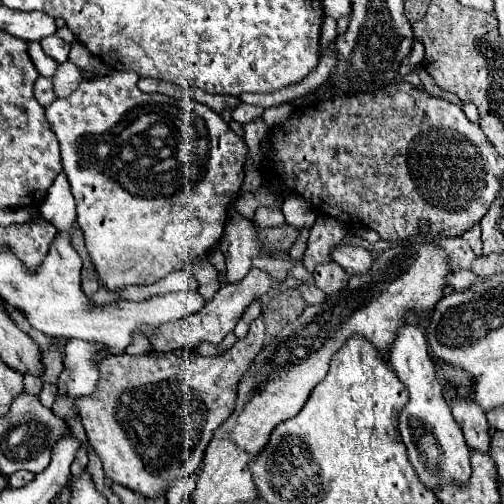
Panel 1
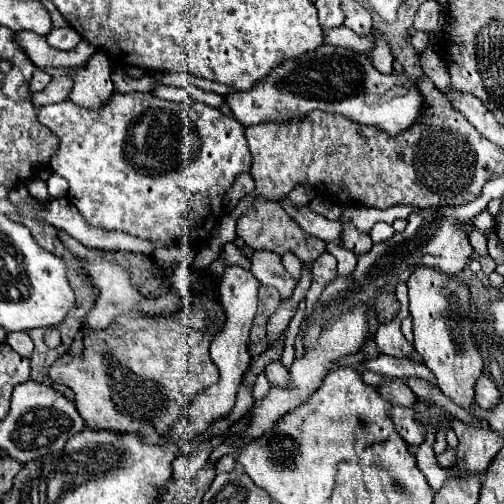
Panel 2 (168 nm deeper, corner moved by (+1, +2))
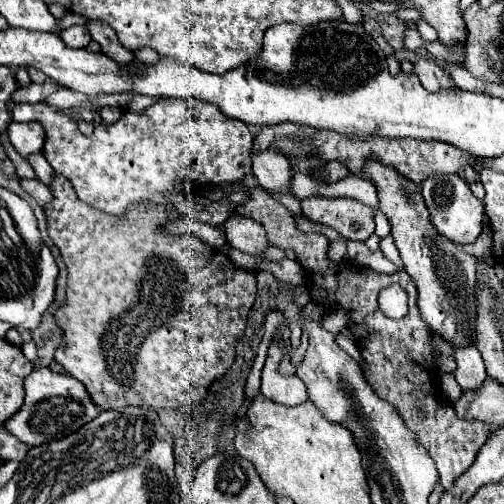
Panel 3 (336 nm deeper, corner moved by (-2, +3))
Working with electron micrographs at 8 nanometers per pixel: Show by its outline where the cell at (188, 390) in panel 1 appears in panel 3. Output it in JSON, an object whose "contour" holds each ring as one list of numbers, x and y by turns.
{"contour":[[59,174,53,176,49,190,51,190,53,198,43,206,45,216,47,216,47,230,49,230,51,240,59,248,61,258,63,258,67,272,69,272,67,298,55,312,55,320,57,320,59,328,63,330,63,340,61,340,61,346,55,350,55,360,65,368,65,372,69,376,73,376,85,384,93,402,101,410,121,410,121,408,125,408,125,404,135,404,141,408,163,408,163,406,165,408,179,408,179,406,189,406,189,404,201,402,207,396,207,388,211,386,211,382,215,378,223,376,229,370,229,366,235,362,237,342,245,332,247,316,249,316,257,297,255,272,237,268,229,256,225,256,217,248,207,246,195,234,183,234,183,236,165,234,163,228,169,222,169,218,167,218,167,212,163,212,163,208,159,208,159,204,149,204,147,208,129,208,129,212,123,216,107,216,105,212,99,212,97,208,83,204,75,196,71,182]]}

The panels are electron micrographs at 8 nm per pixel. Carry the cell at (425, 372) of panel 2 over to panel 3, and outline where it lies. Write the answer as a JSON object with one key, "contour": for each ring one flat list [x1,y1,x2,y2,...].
{"contour":[[475,344,459,346,455,350,455,360,457,360,457,370,453,374,459,382,459,386,463,390,479,388,479,384,483,384,483,380,487,378,487,372,485,372,483,358,481,358,479,350,475,348]]}

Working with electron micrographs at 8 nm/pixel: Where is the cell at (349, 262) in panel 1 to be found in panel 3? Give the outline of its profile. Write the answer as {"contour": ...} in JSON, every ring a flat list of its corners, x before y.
{"contour":[[267,148,255,152,251,158,253,158,253,174,263,188,275,192,289,192,291,164,281,152]]}

